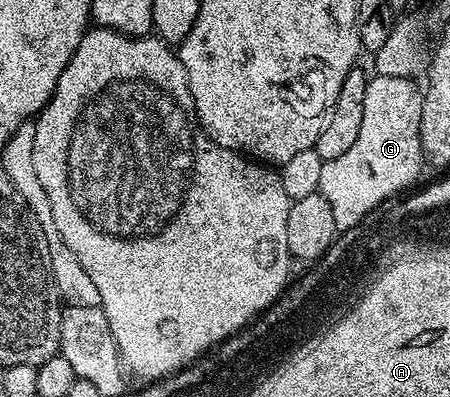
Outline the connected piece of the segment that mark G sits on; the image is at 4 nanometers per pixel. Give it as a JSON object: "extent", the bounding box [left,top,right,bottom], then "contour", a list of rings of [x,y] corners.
{"extent":[318,74,423,231],"contour":[[[375,74],[369,78],[363,103],[361,130],[357,140],[341,156],[334,160],[324,161],[318,191],[330,203],[337,230],[344,231],[356,226],[368,213],[375,212],[382,204],[401,194],[402,189],[412,184],[418,177],[422,163],[421,147],[423,88],[413,78],[382,76]]]}

